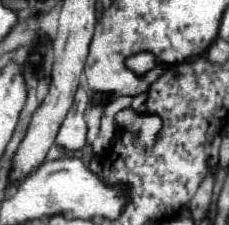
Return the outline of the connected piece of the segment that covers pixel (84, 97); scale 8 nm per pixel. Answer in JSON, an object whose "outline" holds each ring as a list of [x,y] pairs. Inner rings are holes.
{"outline":[[[79,88],[75,94],[75,102],[57,134],[59,146],[63,146],[67,150],[81,150],[85,146],[85,140],[87,140],[85,112],[87,112],[87,108],[89,108],[89,94],[83,88]]]}

